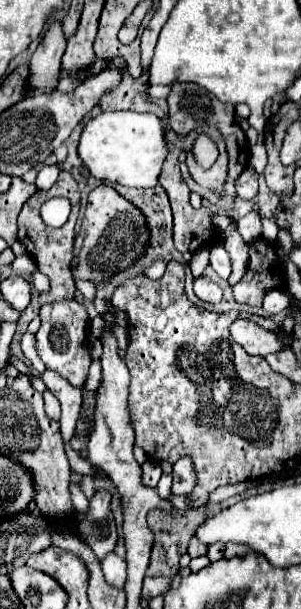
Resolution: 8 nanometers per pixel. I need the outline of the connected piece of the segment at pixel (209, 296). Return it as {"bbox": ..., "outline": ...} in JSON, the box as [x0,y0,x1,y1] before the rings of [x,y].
{"bbox":[194,278,222,304],"outline":[[[196,278],[194,280],[194,292],[200,300],[204,302],[210,302],[210,304],[218,304],[222,300],[222,290],[218,284],[214,284],[210,278]]]}

